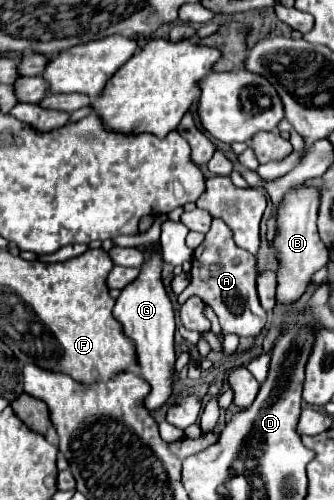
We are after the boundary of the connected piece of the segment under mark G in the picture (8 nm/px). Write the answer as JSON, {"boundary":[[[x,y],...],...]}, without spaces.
{"boundary":[[[152,249],[148,253],[148,257],[144,259],[138,277],[122,289],[122,293],[114,305],[116,321],[120,321],[124,325],[124,333],[136,343],[140,377],[144,377],[152,387],[150,397],[146,397],[148,411],[154,411],[170,397],[170,387],[172,387],[172,379],[174,379],[172,365],[176,361],[176,355],[174,355],[174,309],[172,309],[170,297],[164,289],[164,283],[162,283],[162,267],[164,267],[164,257],[160,255],[158,249]]]}

